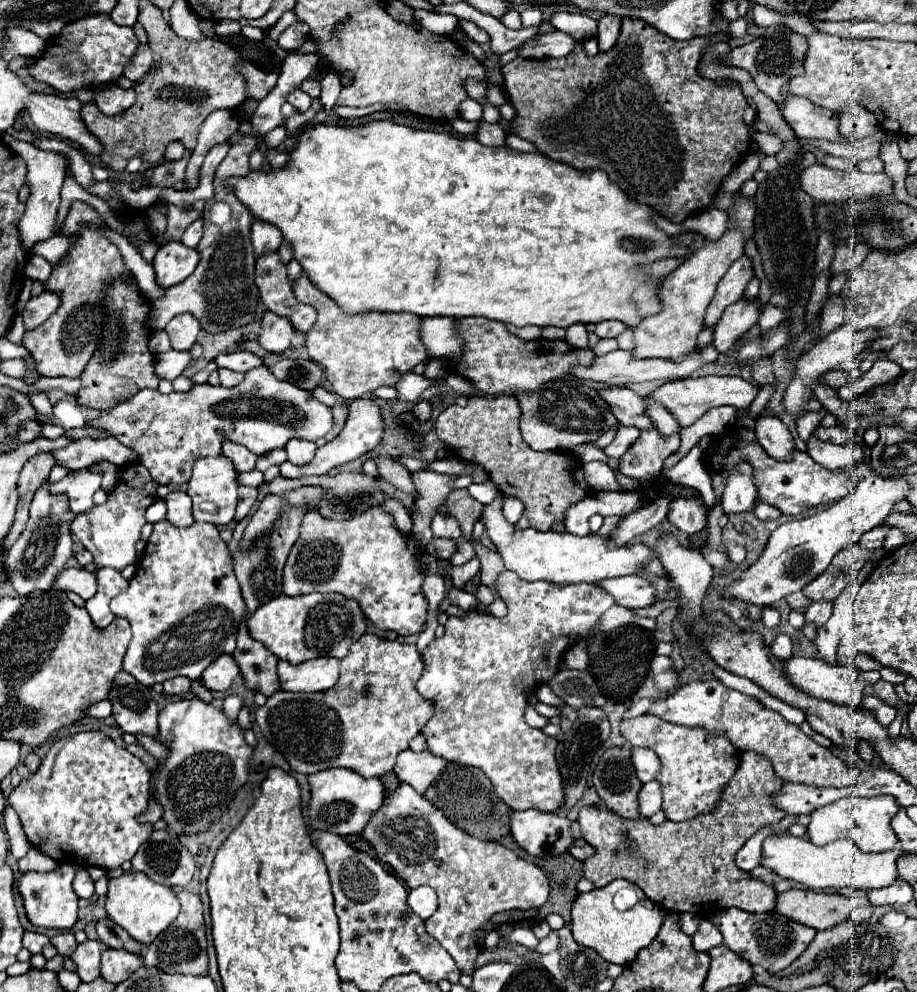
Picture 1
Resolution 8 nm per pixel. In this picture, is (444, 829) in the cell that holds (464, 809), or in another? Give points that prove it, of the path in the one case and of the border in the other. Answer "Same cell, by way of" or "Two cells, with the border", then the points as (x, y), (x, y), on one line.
Two cells, with the border (424, 795), (427, 801), (430, 801), (439, 811), (442, 811), (443, 815), (453, 825), (459, 827), (461, 831), (477, 837), (477, 839), (489, 841)

